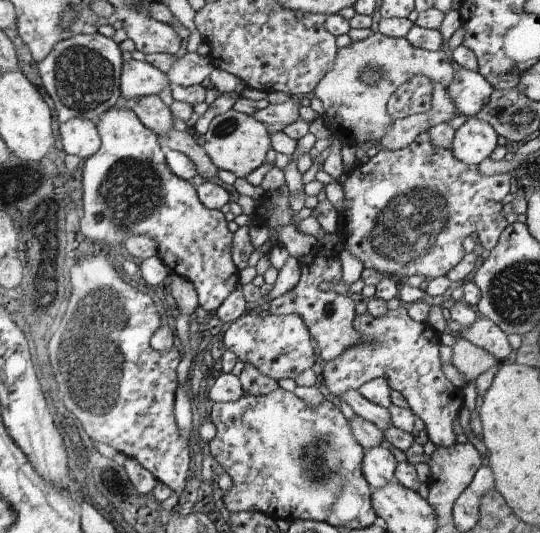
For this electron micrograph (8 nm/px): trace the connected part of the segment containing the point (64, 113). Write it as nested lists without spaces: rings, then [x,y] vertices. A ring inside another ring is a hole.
[[[81,34],[62,39],[52,48],[52,53],[37,65],[40,81],[55,103],[58,121],[63,124],[77,117],[85,117],[95,124],[100,116],[115,106],[119,98],[121,76],[121,50],[112,38],[102,34]]]

